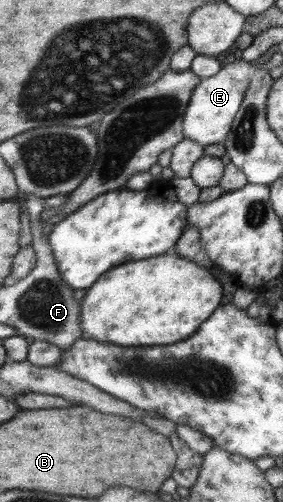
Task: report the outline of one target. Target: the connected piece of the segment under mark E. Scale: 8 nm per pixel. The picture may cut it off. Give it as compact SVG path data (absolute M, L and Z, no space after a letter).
M237 58L232 63L224 62L222 68L214 76L201 78L199 86L194 90L189 106L185 110L185 138L197 141L202 146L223 143L233 128L233 120L241 110L251 82L253 82L253 63Z

